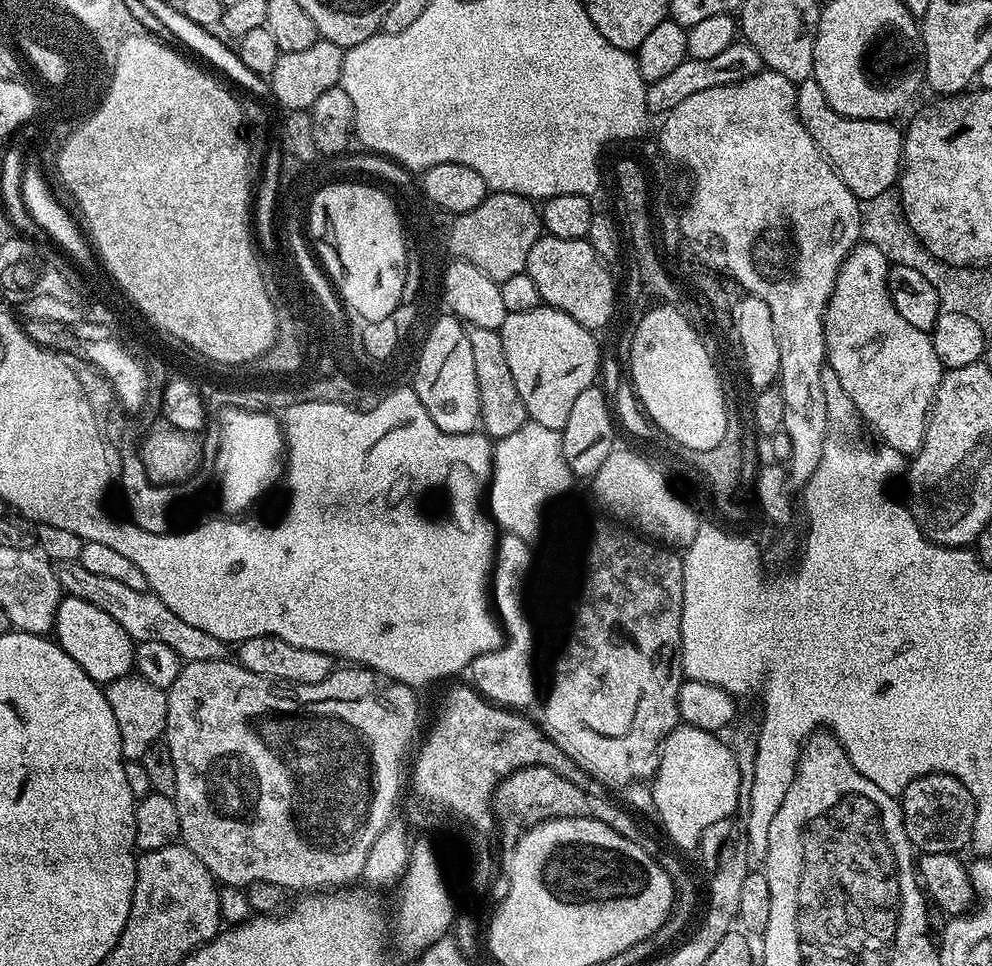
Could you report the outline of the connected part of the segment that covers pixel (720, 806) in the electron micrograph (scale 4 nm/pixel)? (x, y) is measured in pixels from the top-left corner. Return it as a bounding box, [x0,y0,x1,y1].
[650,723,739,849]

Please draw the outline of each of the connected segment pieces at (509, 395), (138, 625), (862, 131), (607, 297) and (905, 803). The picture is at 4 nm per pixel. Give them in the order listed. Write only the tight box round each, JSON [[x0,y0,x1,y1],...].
[[464,324,529,442],[55,562,229,662],[796,78,904,200],[524,234,618,330],[899,770,976,854]]

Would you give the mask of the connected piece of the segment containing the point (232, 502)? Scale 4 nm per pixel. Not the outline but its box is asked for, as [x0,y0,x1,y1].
[214,406,286,517]

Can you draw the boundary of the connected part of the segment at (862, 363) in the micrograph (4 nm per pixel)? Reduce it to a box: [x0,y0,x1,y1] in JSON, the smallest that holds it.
[824,242,946,458]

